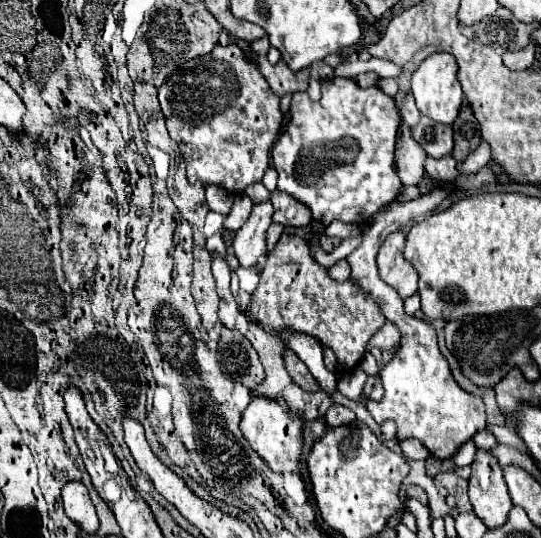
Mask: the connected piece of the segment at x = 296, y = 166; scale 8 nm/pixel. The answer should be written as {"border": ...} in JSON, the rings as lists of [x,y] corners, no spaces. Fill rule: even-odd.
{"border":[[[334,77],[330,81],[322,83],[322,97],[320,101],[310,101],[310,97],[306,93],[294,93],[292,95],[292,103],[290,103],[290,121],[286,125],[286,133],[282,133],[276,141],[276,145],[272,147],[272,165],[278,171],[278,189],[282,193],[292,195],[296,201],[304,203],[310,211],[312,211],[312,219],[322,223],[324,227],[328,227],[332,221],[342,221],[342,223],[354,223],[354,225],[362,225],[366,223],[366,219],[370,219],[374,213],[378,213],[382,207],[386,207],[388,203],[392,203],[396,199],[396,195],[402,189],[402,183],[396,175],[396,167],[394,167],[394,151],[396,151],[396,135],[398,135],[398,127],[400,127],[402,119],[398,113],[398,107],[394,103],[392,97],[388,97],[386,93],[380,91],[380,87],[368,87],[362,89],[360,85],[356,85],[352,79],[340,79]]]}

